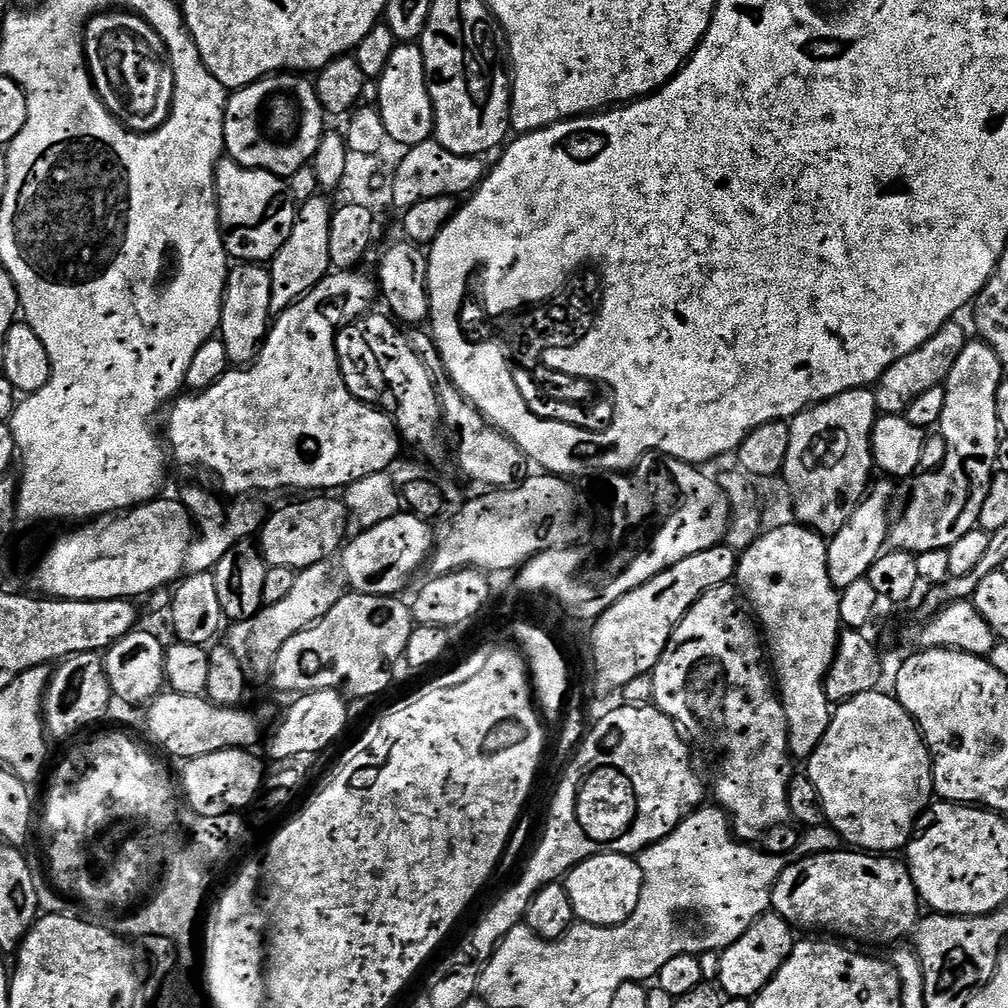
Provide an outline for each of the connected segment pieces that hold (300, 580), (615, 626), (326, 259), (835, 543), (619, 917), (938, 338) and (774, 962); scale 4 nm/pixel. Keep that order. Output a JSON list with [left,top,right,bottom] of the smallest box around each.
[[226,564,338,677],[591,546,738,692],[270,194,334,314],[827,488,889,590],[566,852,644,928],[874,322,970,416],[718,915,794,1001]]

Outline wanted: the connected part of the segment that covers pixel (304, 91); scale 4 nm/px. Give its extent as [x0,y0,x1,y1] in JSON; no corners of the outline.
[224,74,326,178]

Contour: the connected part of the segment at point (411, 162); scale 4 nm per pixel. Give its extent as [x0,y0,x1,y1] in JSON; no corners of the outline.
[390,138,486,212]

